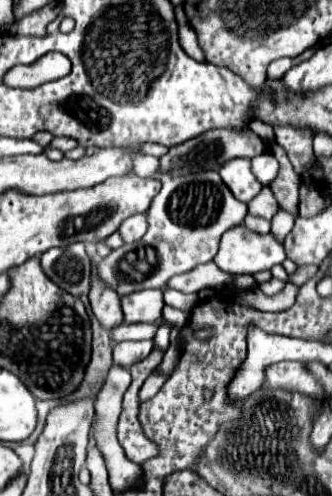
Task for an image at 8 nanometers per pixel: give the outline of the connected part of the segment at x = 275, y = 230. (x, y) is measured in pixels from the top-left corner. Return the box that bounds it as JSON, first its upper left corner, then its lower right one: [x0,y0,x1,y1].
[272,207,298,241]

